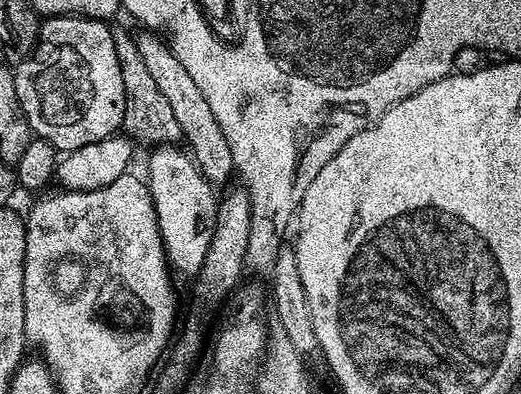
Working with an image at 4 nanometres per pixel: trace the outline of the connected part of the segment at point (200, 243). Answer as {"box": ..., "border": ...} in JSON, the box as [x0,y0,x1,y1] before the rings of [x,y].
{"box":[147,146,215,278],"border":[[[157,146],[152,149],[153,152],[149,156],[149,176],[147,175],[147,183],[149,186],[149,194],[153,199],[153,206],[157,211],[157,225],[161,231],[161,241],[165,247],[165,256],[169,259],[172,271],[174,273],[182,272],[183,275],[189,276],[189,278],[196,277],[197,271],[203,266],[203,258],[207,258],[207,246],[211,246],[211,234],[212,230],[209,228],[209,199],[215,195],[214,185],[210,184],[202,172],[197,169],[197,163],[192,158],[192,155],[188,151],[182,150],[180,152],[177,146]]]}

